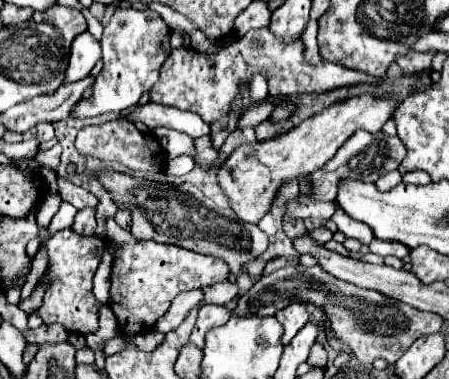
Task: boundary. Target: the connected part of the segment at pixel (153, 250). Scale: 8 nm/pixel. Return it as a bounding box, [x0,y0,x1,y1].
[106,217,226,335]

